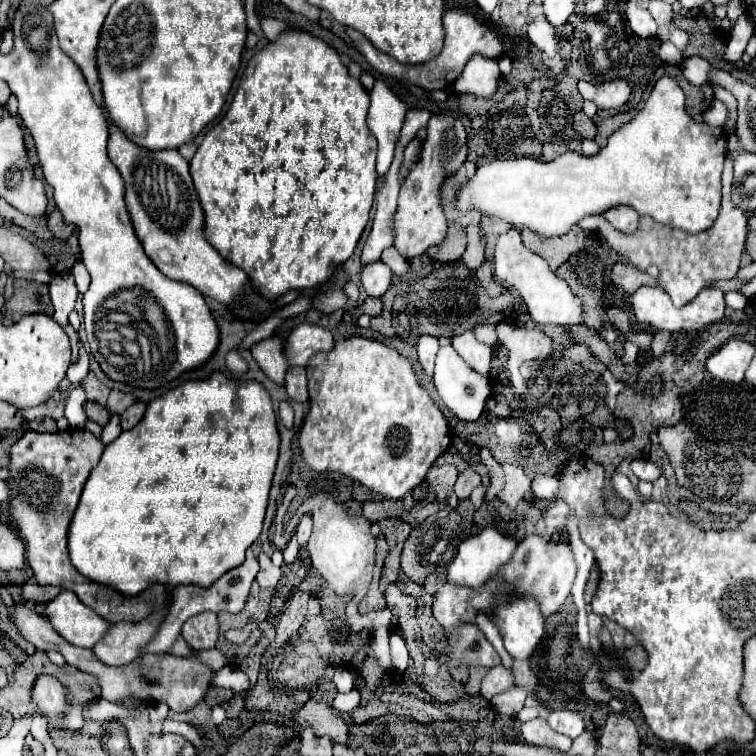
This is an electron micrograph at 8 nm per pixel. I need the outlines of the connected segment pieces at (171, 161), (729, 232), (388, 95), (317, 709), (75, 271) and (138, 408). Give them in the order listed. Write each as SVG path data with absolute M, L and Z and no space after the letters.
M112 124L108 148L110 160L116 164L126 182L126 204L136 236L156 268L172 280L192 284L204 296L220 302L222 306L240 304L244 288L250 286L250 280L244 270L224 260L208 242L204 234L204 212L190 176L190 168L178 150L144 150L126 140L126 136Z
M722 184L724 194L722 194L720 216L708 230L704 230L700 234L688 234L678 228L662 226L648 216L640 218L638 230L630 236L612 228L604 216L584 218L578 222L578 226L602 236L610 248L614 248L620 256L628 258L628 262L632 266L636 266L638 270L646 270L650 264L656 264L660 270L660 286L670 294L674 306L684 306L690 300L694 300L702 288L708 288L718 280L734 278L740 268L740 258L744 252L746 234L748 234L748 230L746 230L748 216L742 210L732 206L730 186L732 184Z
M376 80L374 88L370 90L370 110L366 122L378 140L376 170L380 176L388 172L394 160L396 140L400 136L406 112L408 112L406 104L392 94L392 90L384 84L384 80Z
M310 698L304 706L304 728L312 728L316 736L328 736L332 742L346 744L348 728L344 732L344 720L322 702Z
M76 262L76 264L74 264L74 268L72 268L72 276L74 276L74 280L76 280L78 292L80 292L80 294L84 294L84 292L88 290L88 284L90 284L90 276L88 276L86 268L84 268L80 262Z
M136 402L136 404L132 404L124 414L120 414L122 430L130 430L130 428L134 428L134 426L142 420L144 410L146 410L146 404L144 404L144 402Z

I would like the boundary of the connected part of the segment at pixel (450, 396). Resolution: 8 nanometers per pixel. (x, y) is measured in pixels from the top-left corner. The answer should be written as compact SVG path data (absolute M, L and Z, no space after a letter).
M442 346L438 356L436 356L436 368L434 368L434 386L442 398L442 402L460 418L460 420L466 420L466 422L472 422L472 420L478 420L484 406L486 406L486 400L490 396L490 382L488 378L476 374L464 360L462 356L450 346Z

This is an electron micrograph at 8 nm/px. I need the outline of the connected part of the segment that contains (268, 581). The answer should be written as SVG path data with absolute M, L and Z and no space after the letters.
M260 554L258 560L260 560L260 572L256 576L256 582L262 588L276 588L278 580L280 580L280 574L282 574L280 568L274 566L272 560L270 560L270 556L266 556L266 554Z

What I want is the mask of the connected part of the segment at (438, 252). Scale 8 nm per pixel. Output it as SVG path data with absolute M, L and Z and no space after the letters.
M450 224L448 226L448 234L446 234L446 240L438 246L432 246L428 248L426 252L438 260L438 262L456 262L462 258L466 250L466 230L460 226L460 224Z

